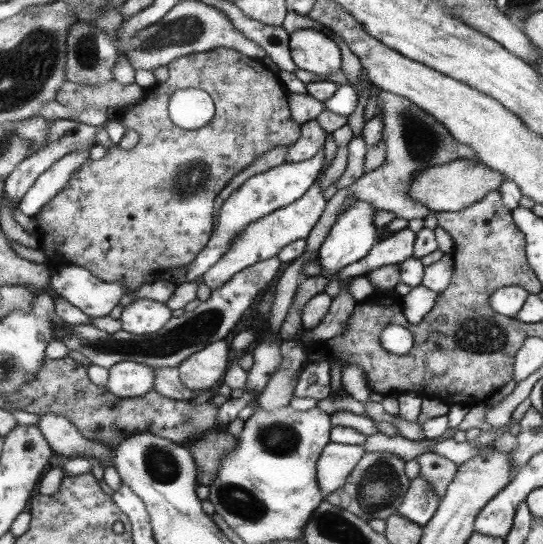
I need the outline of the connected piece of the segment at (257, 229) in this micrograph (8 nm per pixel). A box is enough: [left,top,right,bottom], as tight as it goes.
[164,182,326,310]

